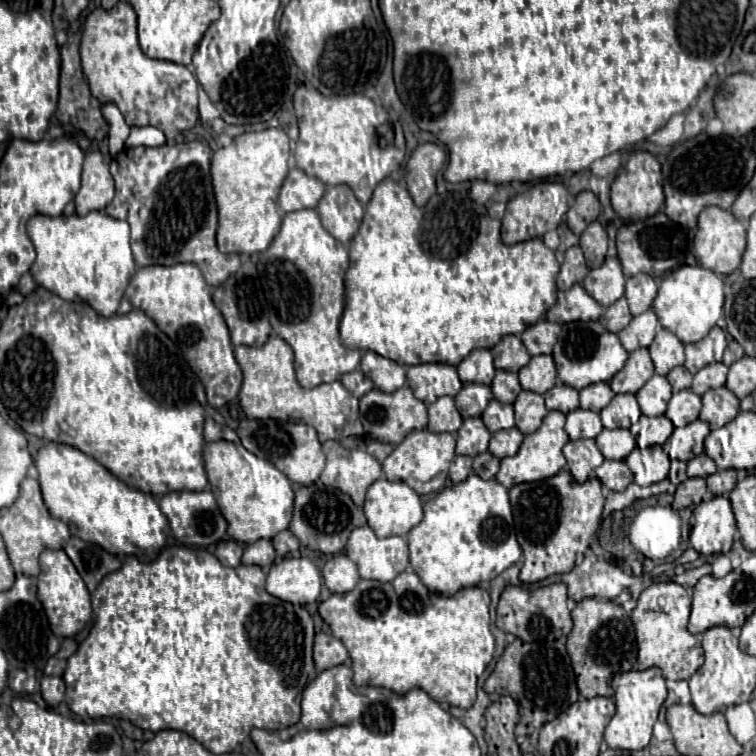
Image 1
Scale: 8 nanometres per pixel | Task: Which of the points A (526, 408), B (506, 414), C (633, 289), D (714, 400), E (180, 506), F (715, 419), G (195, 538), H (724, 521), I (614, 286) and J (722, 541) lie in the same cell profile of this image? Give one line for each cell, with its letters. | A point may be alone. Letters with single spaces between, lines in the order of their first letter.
A
B
C
D F
E G
H J
I

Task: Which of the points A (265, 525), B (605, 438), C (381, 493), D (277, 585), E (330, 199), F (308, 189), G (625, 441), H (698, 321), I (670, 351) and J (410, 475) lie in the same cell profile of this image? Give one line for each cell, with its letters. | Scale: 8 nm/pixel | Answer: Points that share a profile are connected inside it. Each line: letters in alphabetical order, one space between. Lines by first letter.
A
B G
C
D
E
F
H
I
J

